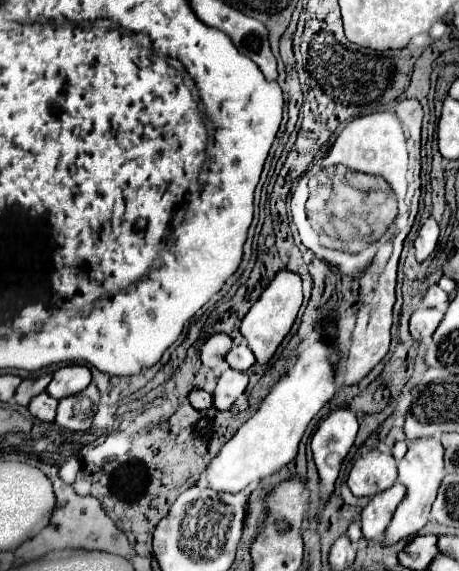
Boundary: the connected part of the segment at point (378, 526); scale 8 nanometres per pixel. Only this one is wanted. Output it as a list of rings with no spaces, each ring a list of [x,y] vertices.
[[[396,483],[394,487],[386,489],[370,499],[370,503],[364,507],[362,517],[360,517],[362,533],[366,539],[380,537],[386,531],[386,527],[390,525],[390,519],[394,517],[398,503],[404,497],[406,497],[406,487],[402,483]]]

